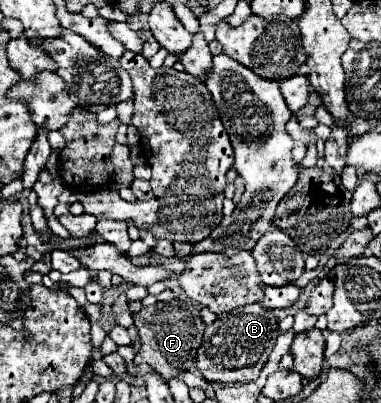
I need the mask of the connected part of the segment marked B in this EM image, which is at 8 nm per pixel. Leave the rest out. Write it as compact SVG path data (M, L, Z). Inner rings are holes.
M261 303L245 305L241 309L219 315L207 329L203 345L197 351L195 367L207 381L219 383L251 383L259 377L263 365L269 361L269 353L279 335L279 321L271 309Z

